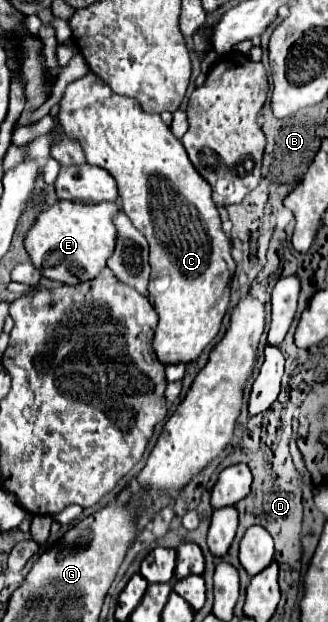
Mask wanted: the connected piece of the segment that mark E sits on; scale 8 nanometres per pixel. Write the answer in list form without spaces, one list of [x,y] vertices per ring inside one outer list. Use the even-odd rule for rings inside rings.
[[[60,200],[58,204],[46,208],[28,230],[24,240],[32,264],[42,272],[42,276],[64,284],[80,284],[96,278],[106,268],[106,262],[114,252],[118,238],[114,214],[120,212],[122,206],[116,202],[78,204],[70,200]]]

